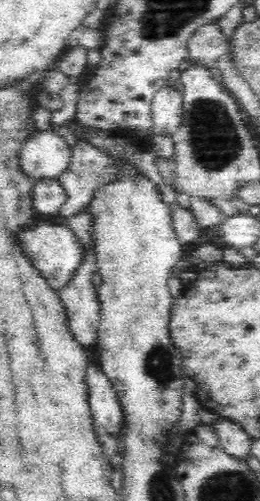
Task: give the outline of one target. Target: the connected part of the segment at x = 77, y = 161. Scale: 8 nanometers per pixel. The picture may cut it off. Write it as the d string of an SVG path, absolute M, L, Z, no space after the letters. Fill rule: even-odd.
M80 139L73 148L68 168L57 178L67 194L67 201L59 214L68 218L84 210L95 195L96 188L113 183L116 169L115 160L104 150Z

